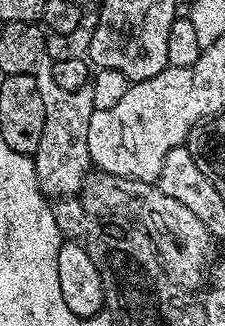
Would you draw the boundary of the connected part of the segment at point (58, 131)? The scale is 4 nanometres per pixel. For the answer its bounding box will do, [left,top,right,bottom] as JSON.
[34,57,94,196]

